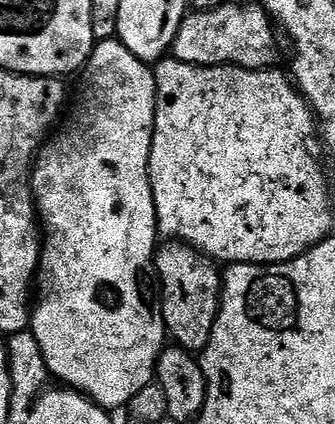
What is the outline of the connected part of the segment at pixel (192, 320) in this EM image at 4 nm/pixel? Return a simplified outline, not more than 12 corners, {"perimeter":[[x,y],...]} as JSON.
{"perimeter":[[187,243],[154,256],[164,330],[203,352],[220,312],[221,272]]}

